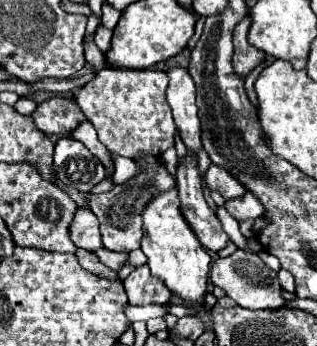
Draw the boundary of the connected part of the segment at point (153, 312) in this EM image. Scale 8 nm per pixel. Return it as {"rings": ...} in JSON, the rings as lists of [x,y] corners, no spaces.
{"rings":[[[127,304],[125,314],[129,316],[131,322],[137,322],[137,320],[147,322],[149,318],[159,318],[159,316],[163,316],[167,312],[161,306],[131,306],[131,304]]]}

